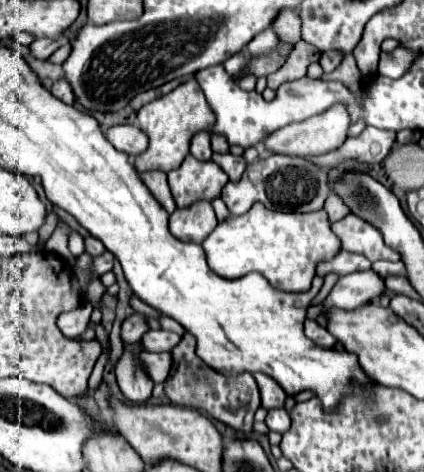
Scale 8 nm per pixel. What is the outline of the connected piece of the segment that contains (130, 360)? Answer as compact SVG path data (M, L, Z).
M140 342L124 344L124 352L116 364L118 386L120 386L122 394L134 404L146 402L152 396L152 386L154 386L154 382L148 378L148 374L144 374L144 370L140 370L140 362L136 362L136 354L140 354L140 350L144 350L140 346Z

